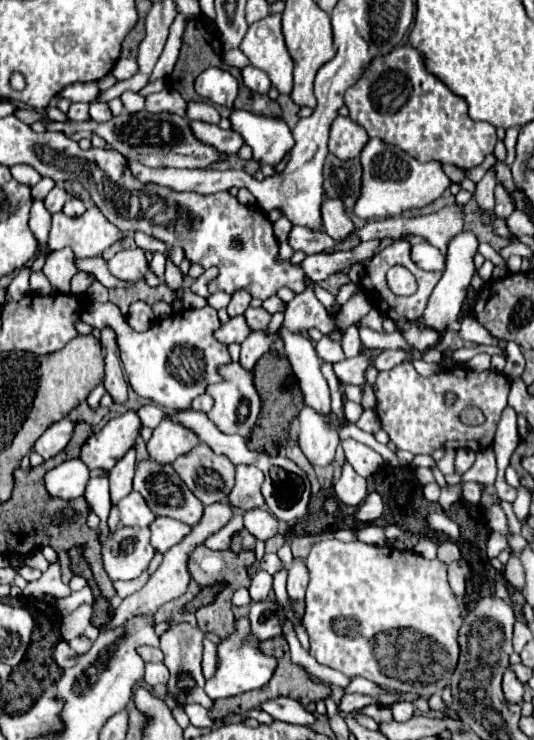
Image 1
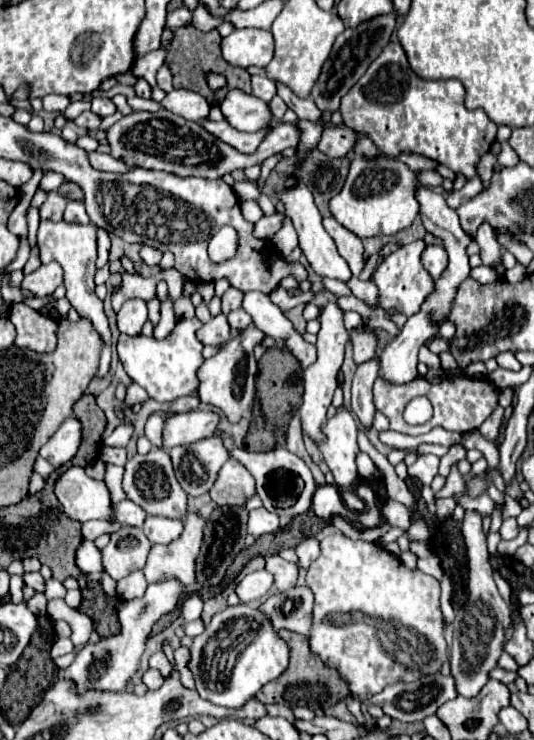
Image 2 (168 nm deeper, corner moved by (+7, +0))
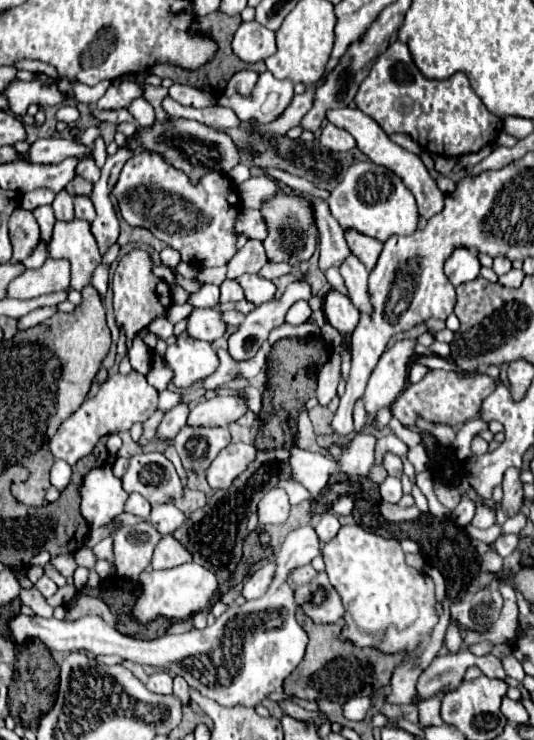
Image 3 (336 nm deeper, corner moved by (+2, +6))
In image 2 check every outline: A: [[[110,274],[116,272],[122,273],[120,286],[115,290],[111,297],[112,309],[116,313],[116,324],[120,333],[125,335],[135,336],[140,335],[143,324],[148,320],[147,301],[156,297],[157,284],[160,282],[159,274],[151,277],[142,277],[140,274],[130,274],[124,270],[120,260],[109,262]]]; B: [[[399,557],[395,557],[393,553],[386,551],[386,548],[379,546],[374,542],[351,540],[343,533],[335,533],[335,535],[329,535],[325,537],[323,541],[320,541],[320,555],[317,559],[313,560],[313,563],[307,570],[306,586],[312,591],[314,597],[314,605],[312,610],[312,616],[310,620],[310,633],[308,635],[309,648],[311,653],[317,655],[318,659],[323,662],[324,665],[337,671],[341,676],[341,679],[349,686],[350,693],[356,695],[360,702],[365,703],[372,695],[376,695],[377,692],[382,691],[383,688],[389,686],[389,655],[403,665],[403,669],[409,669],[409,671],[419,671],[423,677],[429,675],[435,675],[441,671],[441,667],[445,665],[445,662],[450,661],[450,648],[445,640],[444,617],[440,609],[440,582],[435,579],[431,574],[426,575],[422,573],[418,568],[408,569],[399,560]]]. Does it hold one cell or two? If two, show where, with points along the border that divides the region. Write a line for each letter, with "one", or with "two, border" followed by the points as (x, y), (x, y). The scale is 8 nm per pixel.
A: two, border (146, 302), (141, 298), (129, 298), (118, 309), (117, 313)
B: one

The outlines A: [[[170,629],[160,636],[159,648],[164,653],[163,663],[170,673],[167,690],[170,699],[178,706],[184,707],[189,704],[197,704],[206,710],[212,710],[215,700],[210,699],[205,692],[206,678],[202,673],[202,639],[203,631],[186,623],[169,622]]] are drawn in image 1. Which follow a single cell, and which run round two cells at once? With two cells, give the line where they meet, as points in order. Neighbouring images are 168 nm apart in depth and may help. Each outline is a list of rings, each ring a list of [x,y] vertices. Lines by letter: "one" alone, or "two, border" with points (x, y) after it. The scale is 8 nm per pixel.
A: one

